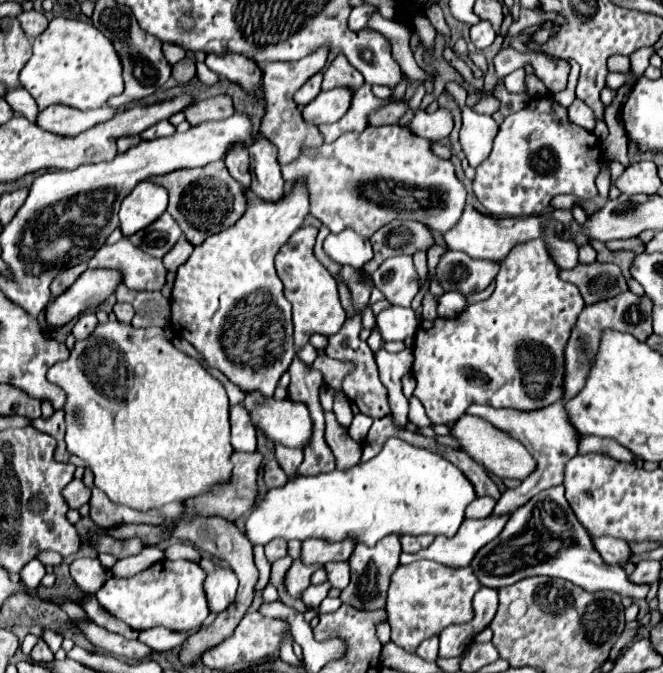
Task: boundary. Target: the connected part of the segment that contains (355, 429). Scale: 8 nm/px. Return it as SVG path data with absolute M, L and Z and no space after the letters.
M358 413L354 415L352 420L352 425L350 425L350 429L348 429L348 433L352 435L352 439L354 441L358 441L358 443L362 443L364 439L366 439L366 433L368 433L372 424L372 419L367 415L362 415L362 413Z

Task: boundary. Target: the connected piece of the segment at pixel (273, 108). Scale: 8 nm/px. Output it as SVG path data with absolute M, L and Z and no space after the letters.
M320 47L318 51L314 51L312 55L300 59L300 61L292 61L292 63L268 63L264 67L264 89L266 89L266 113L262 117L262 125L260 125L260 133L266 135L266 139L270 139L276 147L278 147L278 161L280 165L288 165L292 161L296 161L302 153L304 147L320 147L324 143L322 133L318 131L318 127L304 123L298 105L294 103L294 93L318 71L322 71L328 63L328 47Z

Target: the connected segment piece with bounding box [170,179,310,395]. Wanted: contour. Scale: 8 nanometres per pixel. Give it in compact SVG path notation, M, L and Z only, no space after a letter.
M304 179L286 187L280 201L248 199L246 213L226 231L208 237L202 245L194 247L194 253L186 263L178 267L176 283L172 289L172 329L178 337L190 341L210 367L220 369L232 383L242 391L264 391L264 395L274 395L278 379L292 363L296 355L292 339L292 317L290 303L284 297L282 281L276 275L274 257L280 247L292 237L296 229L302 227L304 217L310 213L310 195Z

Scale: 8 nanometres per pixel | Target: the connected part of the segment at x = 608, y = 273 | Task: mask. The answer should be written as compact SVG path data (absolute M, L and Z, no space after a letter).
M598 261L580 263L574 269L560 271L560 277L564 281L574 283L580 289L586 305L616 297L616 295L628 291L626 279L624 279L620 267L614 263L598 263Z

